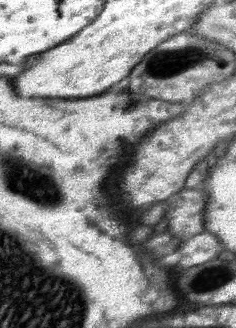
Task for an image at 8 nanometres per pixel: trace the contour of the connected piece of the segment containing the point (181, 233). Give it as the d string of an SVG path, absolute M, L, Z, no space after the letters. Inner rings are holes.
M183 189L181 201L179 193L174 195L175 197L169 198L169 207L166 210L169 229L165 232L185 240L203 232L203 209L207 203L207 193Z

